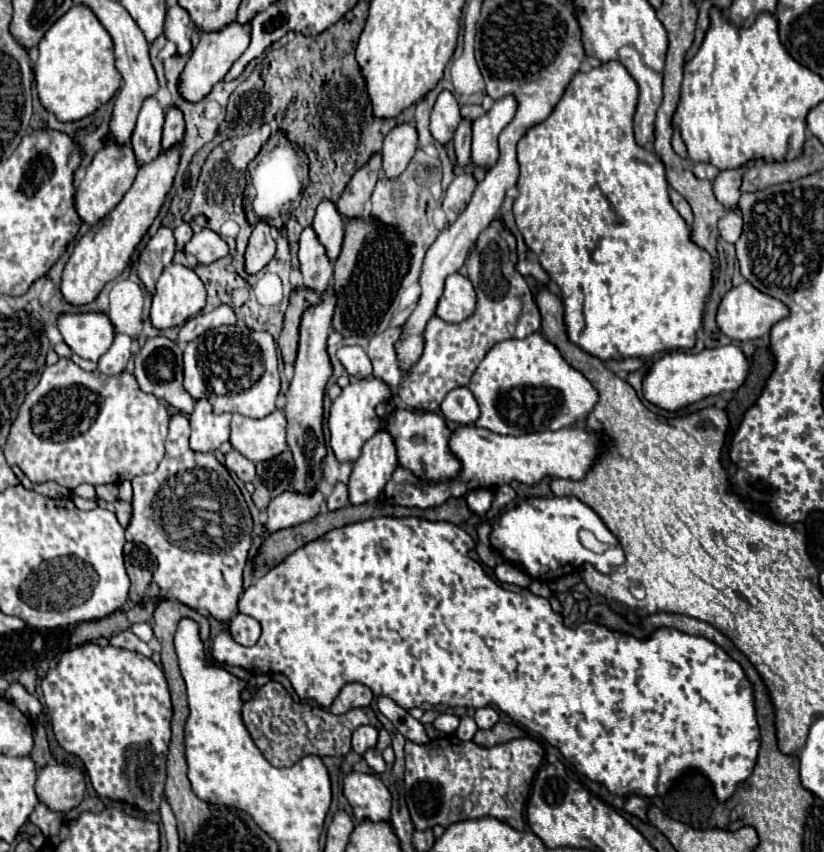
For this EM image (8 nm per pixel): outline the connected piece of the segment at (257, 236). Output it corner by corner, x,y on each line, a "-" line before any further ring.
258,223
250,235
248,247
246,247
246,273
248,275
256,275
258,271
262,271
274,257
276,253
276,243
270,237
270,227
266,223

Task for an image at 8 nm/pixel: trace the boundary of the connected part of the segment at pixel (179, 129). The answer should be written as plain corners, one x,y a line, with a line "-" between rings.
176,107
166,109
166,123
164,123
164,137
162,137
162,149
170,151
172,147
182,147
184,139
184,119
182,113

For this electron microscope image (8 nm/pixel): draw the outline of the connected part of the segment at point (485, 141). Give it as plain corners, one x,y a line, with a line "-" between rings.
502,97
494,107
472,123
472,161
478,167
492,167
498,161
498,135
512,121
516,99

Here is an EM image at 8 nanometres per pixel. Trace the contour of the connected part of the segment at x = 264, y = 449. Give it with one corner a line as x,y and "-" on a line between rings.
280,409
262,417
250,419
234,415
230,423
230,443
246,459
260,463
286,451
286,417

